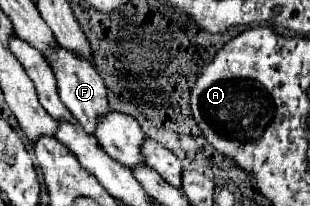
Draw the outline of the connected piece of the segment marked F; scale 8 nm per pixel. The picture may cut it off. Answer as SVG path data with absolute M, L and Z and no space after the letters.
M59 43L51 49L47 49L45 53L47 61L55 61L55 65L51 65L55 79L57 79L57 89L59 89L59 97L63 101L63 105L73 113L73 117L83 125L83 129L87 133L95 133L95 121L99 115L107 113L107 89L105 89L105 81L103 77L97 73L95 65L91 65L91 61L83 61L83 57L79 57L77 53L71 53L71 49L63 49Z

